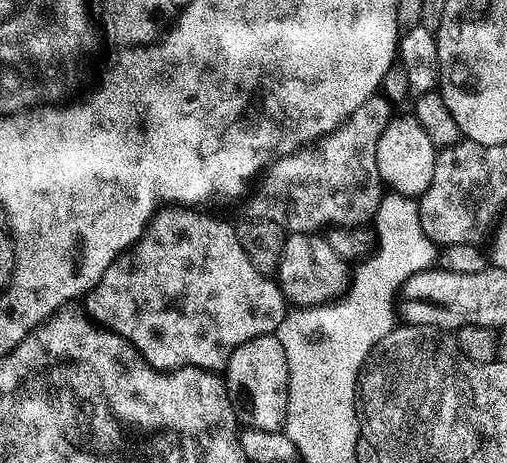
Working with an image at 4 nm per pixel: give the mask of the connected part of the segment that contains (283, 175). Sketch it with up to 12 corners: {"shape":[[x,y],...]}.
{"shape":[[392,103],[282,156],[249,214],[299,235],[369,224]]}

